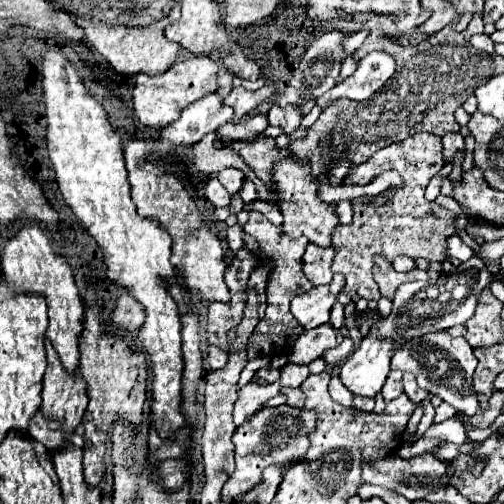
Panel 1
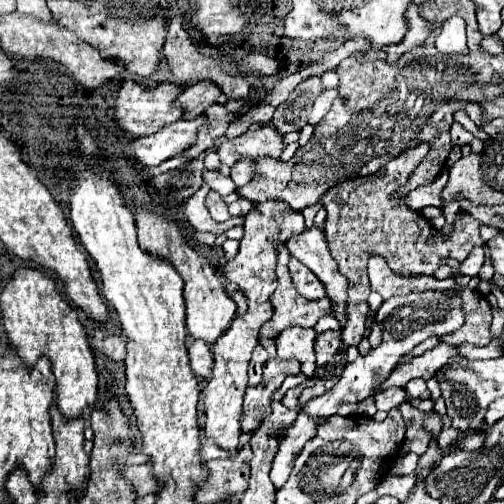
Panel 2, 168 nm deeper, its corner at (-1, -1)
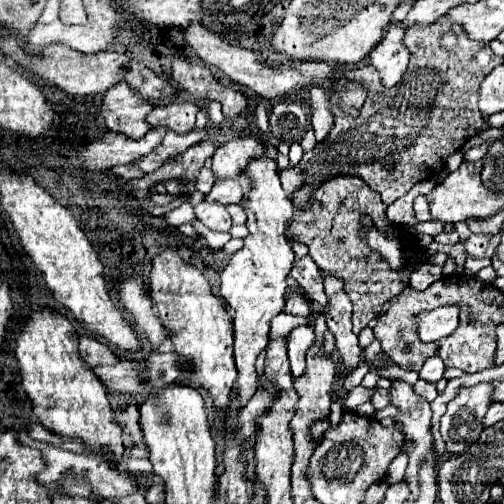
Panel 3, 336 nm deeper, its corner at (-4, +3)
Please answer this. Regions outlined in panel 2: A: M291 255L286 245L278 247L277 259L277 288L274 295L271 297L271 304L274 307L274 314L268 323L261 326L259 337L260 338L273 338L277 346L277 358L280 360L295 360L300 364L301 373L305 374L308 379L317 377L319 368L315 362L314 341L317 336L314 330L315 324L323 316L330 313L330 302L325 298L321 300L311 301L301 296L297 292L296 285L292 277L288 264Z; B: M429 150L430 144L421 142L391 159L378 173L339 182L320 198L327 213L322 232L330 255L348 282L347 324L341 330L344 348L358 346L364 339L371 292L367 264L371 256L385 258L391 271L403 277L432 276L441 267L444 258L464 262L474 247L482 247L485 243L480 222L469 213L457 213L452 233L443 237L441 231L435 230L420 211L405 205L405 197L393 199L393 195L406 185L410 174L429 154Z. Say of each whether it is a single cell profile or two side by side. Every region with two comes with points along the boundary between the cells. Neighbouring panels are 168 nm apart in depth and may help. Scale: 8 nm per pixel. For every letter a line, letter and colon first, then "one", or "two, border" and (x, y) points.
A: two, border (313, 327), (291, 326), (285, 328), (275, 339)
B: one

